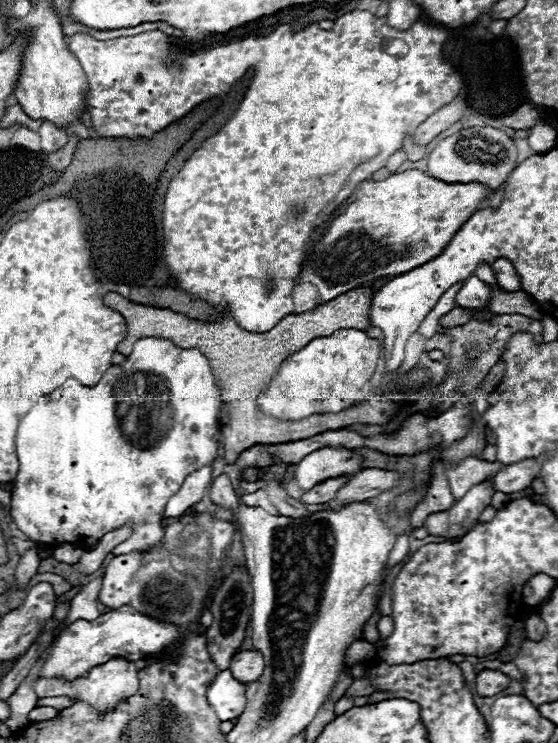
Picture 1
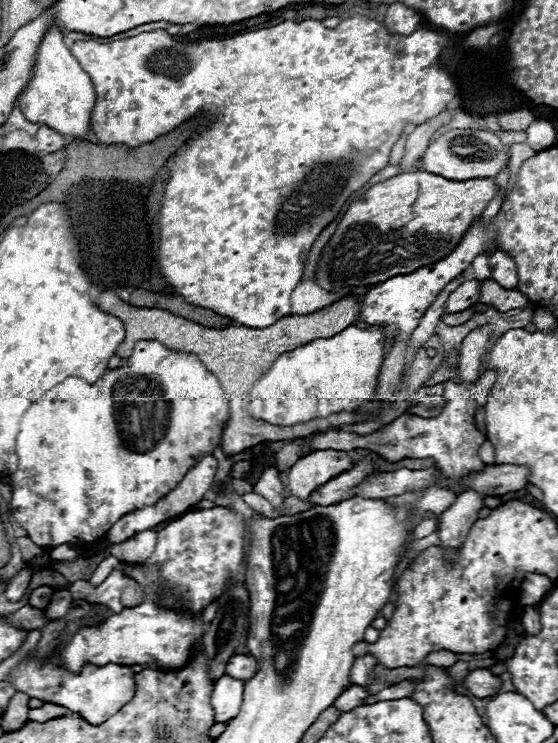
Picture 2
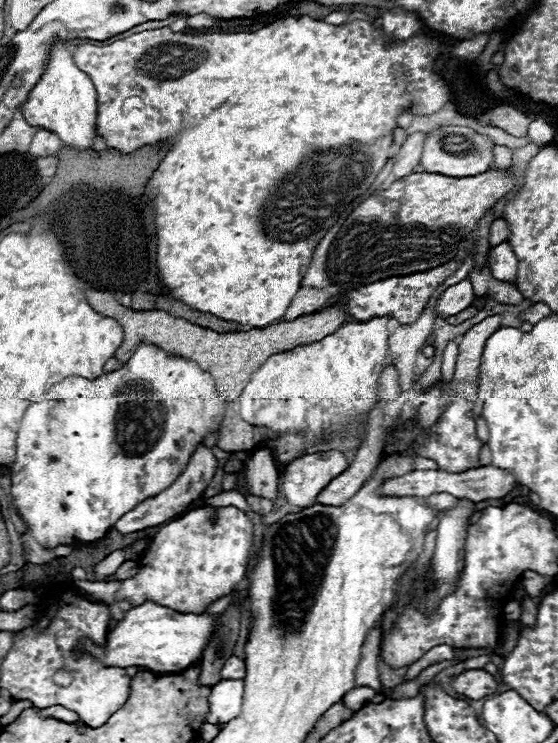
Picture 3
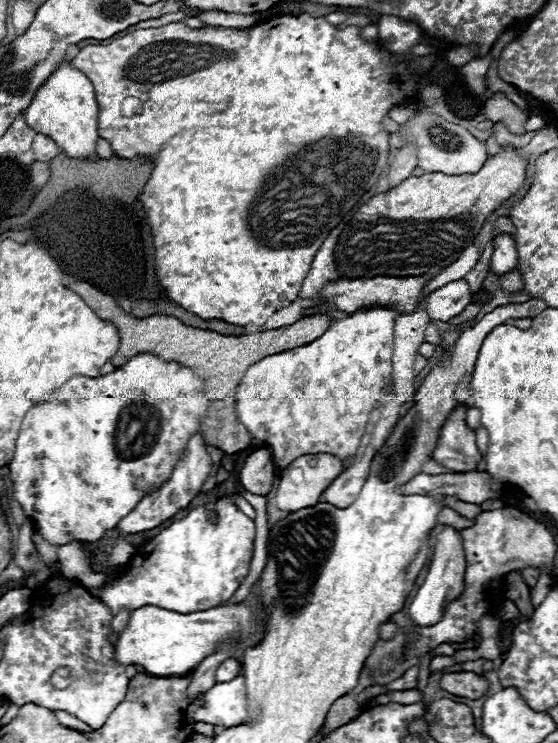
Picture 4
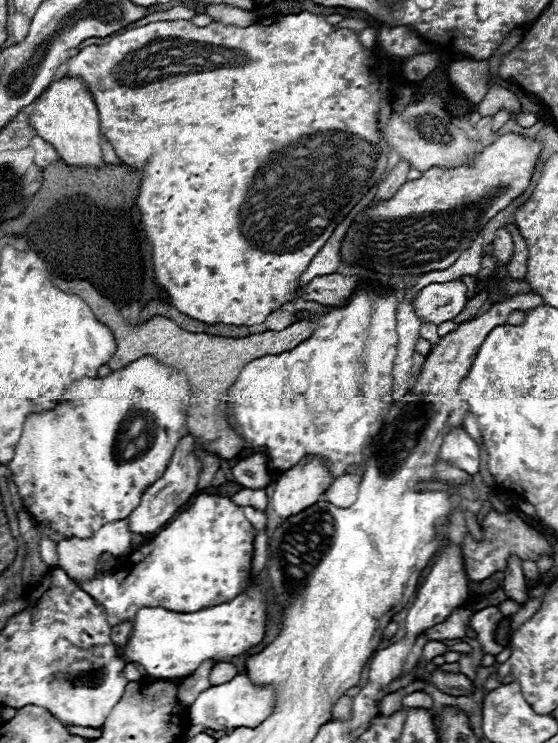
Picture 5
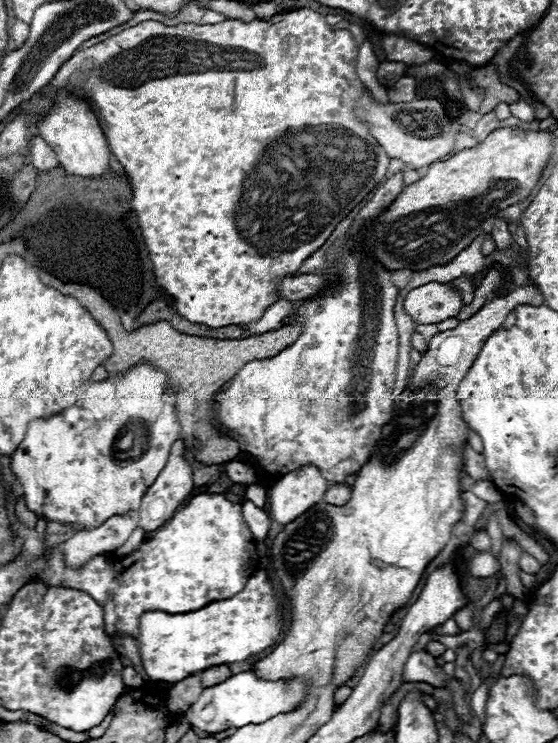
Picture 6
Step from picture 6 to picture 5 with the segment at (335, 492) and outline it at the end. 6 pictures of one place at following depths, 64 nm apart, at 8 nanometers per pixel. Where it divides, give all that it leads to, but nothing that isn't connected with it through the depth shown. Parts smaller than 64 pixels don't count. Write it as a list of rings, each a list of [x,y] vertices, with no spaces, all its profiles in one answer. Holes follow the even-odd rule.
[[[362,460],[356,474],[344,474],[344,476],[336,478],[330,484],[330,488],[324,492],[324,500],[334,504],[334,506],[350,506],[356,500],[356,494],[358,494],[358,484],[360,484],[360,478],[362,478],[364,462],[366,460]]]

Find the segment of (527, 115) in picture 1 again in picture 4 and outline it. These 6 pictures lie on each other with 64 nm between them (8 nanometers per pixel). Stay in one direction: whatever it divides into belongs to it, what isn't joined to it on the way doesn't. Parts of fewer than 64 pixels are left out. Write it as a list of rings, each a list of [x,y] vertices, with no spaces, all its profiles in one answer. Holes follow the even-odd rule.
[[[502,92],[492,94],[484,106],[482,106],[482,114],[492,120],[492,122],[502,122],[510,128],[510,132],[524,132],[524,122],[526,122],[526,114],[512,102],[508,100]]]

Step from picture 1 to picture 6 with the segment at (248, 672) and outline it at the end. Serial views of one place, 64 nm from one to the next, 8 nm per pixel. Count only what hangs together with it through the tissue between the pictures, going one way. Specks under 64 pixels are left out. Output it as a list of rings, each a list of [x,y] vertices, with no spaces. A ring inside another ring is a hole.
[[[222,664],[222,666],[212,666],[212,668],[208,668],[208,670],[204,670],[204,672],[200,674],[200,678],[202,678],[202,688],[220,684],[220,682],[224,682],[224,680],[230,678],[230,676],[232,676],[232,674],[230,674],[230,668],[228,668],[226,664]]]

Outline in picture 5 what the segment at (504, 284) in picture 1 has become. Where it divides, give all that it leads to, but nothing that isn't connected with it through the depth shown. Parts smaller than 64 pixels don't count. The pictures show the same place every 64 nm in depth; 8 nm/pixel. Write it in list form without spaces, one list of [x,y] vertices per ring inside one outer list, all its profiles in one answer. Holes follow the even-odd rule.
[[[498,228],[492,244],[494,244],[494,256],[496,256],[498,264],[506,264],[512,258],[512,250],[514,250],[510,232],[506,228]]]

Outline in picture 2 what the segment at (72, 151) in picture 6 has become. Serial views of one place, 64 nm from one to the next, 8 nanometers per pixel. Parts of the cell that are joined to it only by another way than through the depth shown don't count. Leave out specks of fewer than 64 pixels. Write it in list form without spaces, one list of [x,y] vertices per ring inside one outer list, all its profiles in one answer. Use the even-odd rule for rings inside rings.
[[[52,26],[46,32],[44,42],[38,50],[34,78],[18,98],[18,106],[26,116],[26,120],[42,124],[40,130],[36,132],[36,144],[38,144],[36,150],[40,154],[52,154],[64,148],[66,140],[70,142],[86,140],[86,134],[92,130],[90,118],[94,112],[94,102],[96,102],[96,90],[90,76],[80,68],[78,60],[72,56],[70,48],[64,42],[62,32],[56,26]]]

